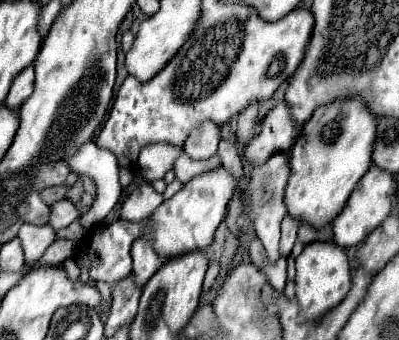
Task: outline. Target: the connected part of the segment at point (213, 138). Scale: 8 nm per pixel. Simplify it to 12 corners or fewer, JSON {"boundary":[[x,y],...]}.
{"boundary":[[202,121],[182,149],[190,159],[210,159],[218,149],[220,127]]}

